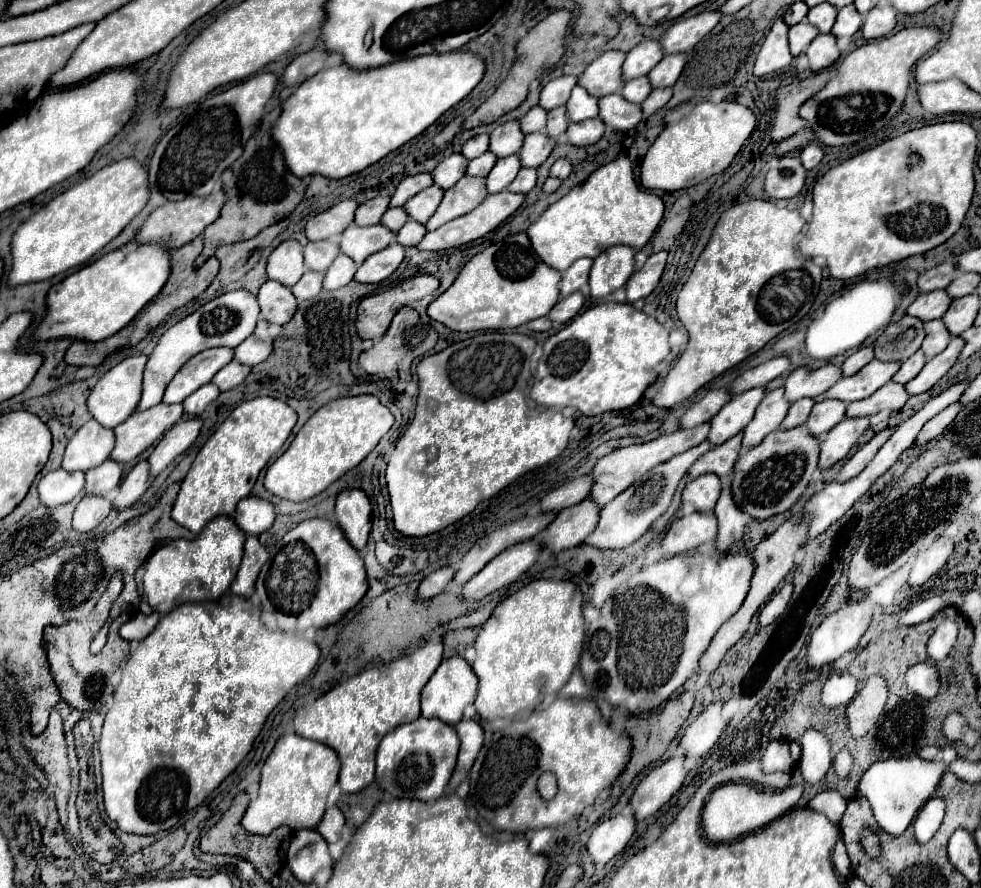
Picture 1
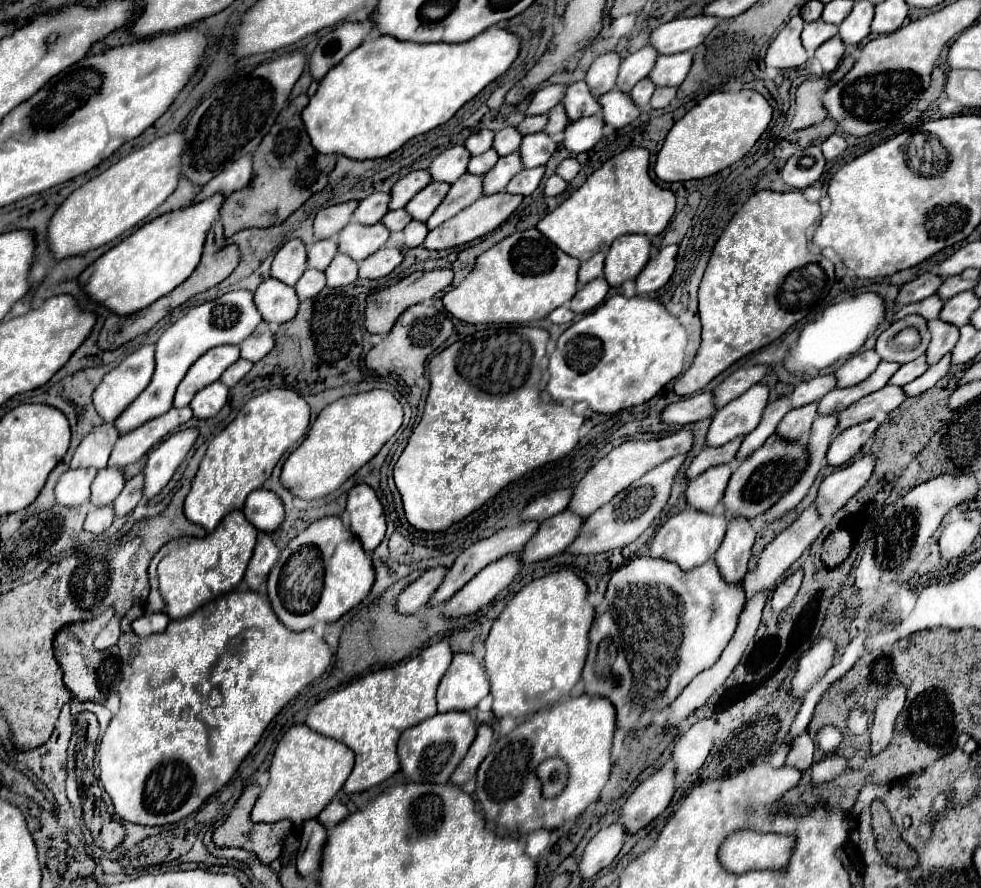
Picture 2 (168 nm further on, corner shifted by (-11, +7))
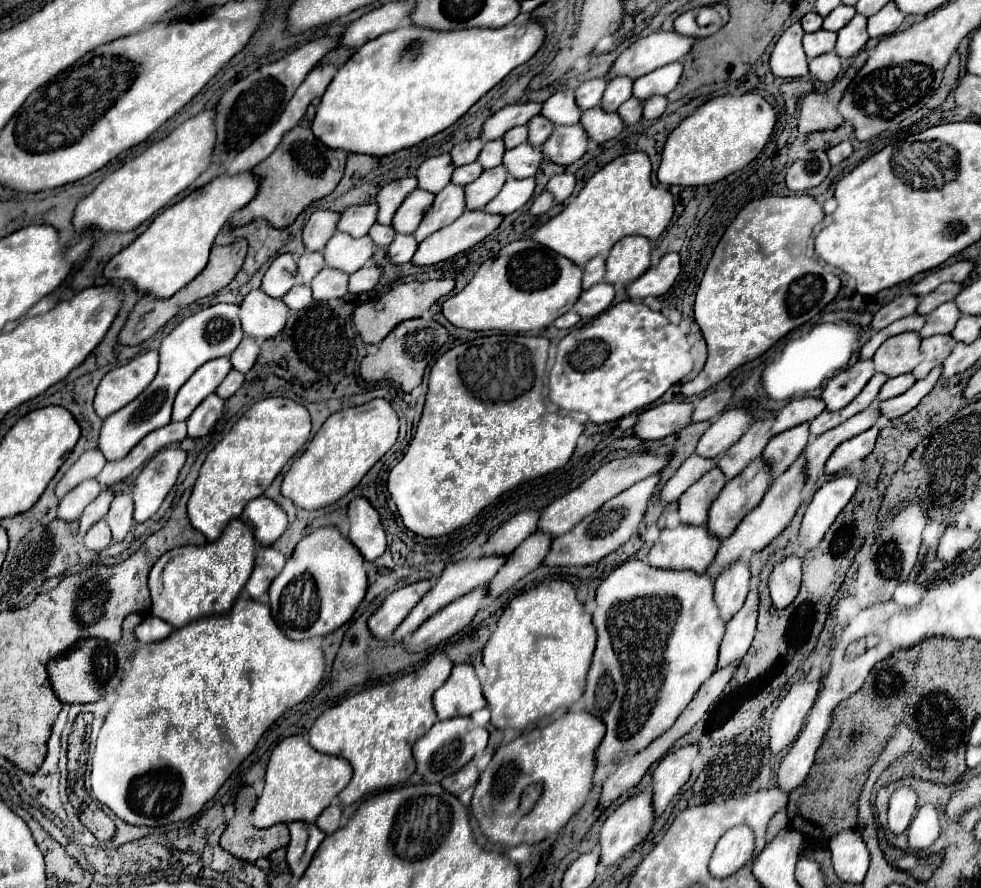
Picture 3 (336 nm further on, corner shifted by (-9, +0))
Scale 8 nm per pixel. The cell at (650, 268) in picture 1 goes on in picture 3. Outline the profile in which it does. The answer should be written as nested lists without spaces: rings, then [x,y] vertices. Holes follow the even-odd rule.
[[[667,253],[661,257],[659,265],[649,267],[639,279],[635,279],[633,285],[627,289],[627,293],[631,299],[645,299],[649,295],[659,297],[673,285],[677,275],[679,275],[679,255]]]

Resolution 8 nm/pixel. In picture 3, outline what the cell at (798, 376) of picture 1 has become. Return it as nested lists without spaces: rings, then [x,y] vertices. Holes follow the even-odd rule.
[[[821,397],[793,399],[775,417],[775,423],[771,427],[771,435],[777,435],[777,433],[791,429],[791,427],[805,423],[805,421],[813,421],[821,411],[825,411],[825,403],[821,401]]]

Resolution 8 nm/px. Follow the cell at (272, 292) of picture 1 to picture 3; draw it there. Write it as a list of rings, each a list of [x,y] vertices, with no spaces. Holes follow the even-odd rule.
[[[261,289],[251,291],[241,307],[241,325],[245,335],[249,337],[275,337],[287,321],[289,315],[289,307],[281,301],[281,299],[271,299],[267,293],[263,293]]]

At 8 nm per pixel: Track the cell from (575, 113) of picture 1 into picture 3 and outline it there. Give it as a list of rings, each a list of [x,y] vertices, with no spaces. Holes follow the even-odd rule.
[[[565,89],[553,93],[541,109],[541,115],[553,121],[555,125],[577,125],[581,119],[581,109],[575,101],[575,91]]]

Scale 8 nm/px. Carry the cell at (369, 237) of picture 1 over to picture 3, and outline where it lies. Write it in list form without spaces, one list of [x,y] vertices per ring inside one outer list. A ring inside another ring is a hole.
[[[337,231],[329,243],[325,245],[325,261],[329,267],[341,269],[345,273],[355,273],[357,269],[361,269],[363,265],[367,265],[371,261],[375,253],[375,243],[371,237],[349,237],[349,233],[341,233]]]

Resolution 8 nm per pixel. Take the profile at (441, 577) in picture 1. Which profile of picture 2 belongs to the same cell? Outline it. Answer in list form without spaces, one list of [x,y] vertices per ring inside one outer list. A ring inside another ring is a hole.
[[[431,568],[423,576],[419,576],[415,582],[411,582],[395,602],[395,610],[399,614],[415,614],[417,608],[425,606],[431,598],[431,594],[439,588],[441,580],[445,576],[445,568]]]

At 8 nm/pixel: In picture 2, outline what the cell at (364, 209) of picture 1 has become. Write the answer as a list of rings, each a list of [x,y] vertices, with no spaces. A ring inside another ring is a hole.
[[[375,192],[359,202],[359,206],[353,212],[353,220],[365,226],[377,224],[387,214],[387,204],[389,204],[389,194]]]

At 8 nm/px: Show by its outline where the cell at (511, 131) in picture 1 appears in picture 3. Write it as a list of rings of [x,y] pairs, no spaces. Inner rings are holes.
[[[495,139],[495,141],[487,141],[483,151],[479,153],[479,163],[483,165],[483,169],[491,169],[491,167],[497,167],[501,165],[501,157],[505,153],[505,143],[503,139]]]

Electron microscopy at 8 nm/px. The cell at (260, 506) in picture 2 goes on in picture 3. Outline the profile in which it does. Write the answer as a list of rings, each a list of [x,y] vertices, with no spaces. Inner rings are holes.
[[[257,497],[249,501],[249,505],[245,505],[241,513],[241,519],[249,525],[261,545],[275,543],[287,529],[285,511],[267,497]]]

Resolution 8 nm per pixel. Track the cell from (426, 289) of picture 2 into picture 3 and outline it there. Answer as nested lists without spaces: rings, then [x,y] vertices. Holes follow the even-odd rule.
[[[439,279],[439,281],[425,281],[425,283],[417,283],[417,281],[401,283],[401,285],[393,287],[389,293],[385,293],[383,297],[379,297],[377,301],[369,301],[369,303],[359,305],[353,313],[355,327],[365,343],[379,345],[383,341],[383,337],[387,337],[395,325],[399,325],[405,319],[421,317],[421,313],[427,311],[439,297],[449,295],[453,287],[455,287],[453,279]]]

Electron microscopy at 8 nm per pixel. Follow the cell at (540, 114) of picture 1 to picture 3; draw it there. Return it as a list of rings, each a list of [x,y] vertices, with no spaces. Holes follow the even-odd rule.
[[[515,127],[515,129],[509,129],[509,131],[503,135],[505,147],[507,147],[507,149],[513,149],[513,147],[525,143],[527,137],[529,137],[529,129],[527,129],[527,127]]]

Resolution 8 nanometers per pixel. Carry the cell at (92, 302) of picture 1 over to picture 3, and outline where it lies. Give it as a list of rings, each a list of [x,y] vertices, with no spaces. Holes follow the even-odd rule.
[[[243,173],[235,177],[217,177],[209,185],[193,191],[179,203],[165,209],[153,219],[145,233],[141,233],[129,247],[117,253],[103,269],[103,277],[115,281],[129,281],[141,295],[153,295],[161,299],[173,297],[183,289],[197,273],[201,273],[209,259],[209,249],[225,225],[225,221],[241,209],[257,193],[257,177]]]

